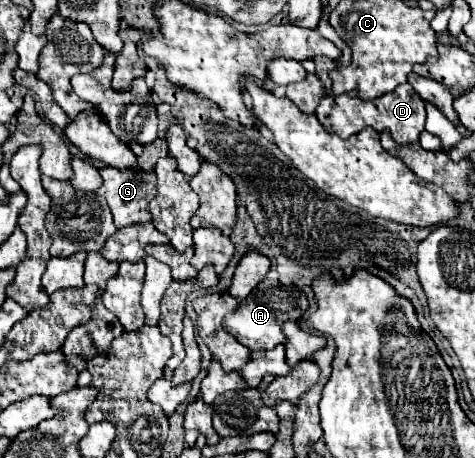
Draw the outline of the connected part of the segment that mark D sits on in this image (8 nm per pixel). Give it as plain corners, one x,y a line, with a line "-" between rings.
406,82
402,86
396,86
390,94
382,94
370,102
360,100
356,96
356,90
334,96
330,94
328,98
324,98
318,108
316,108
316,116
324,126
330,126
336,134
340,134
342,138
348,138
354,132
360,132
362,128
370,126
376,132
382,130
390,130
392,138
398,144
410,144
410,142
418,142
420,132
424,130
424,120
426,120
426,112
424,112
424,100
416,94
416,90

